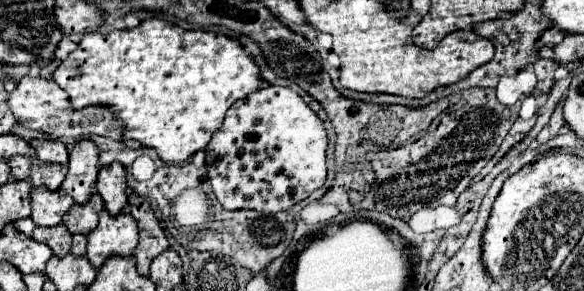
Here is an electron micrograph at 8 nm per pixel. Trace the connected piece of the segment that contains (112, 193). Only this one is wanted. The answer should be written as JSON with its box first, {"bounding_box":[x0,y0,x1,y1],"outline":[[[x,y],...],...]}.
{"bounding_box":[96,162,128,214],"outline":[[[120,162],[102,166],[96,180],[96,190],[104,200],[104,206],[110,214],[120,214],[128,202],[126,196],[126,170]]]}

